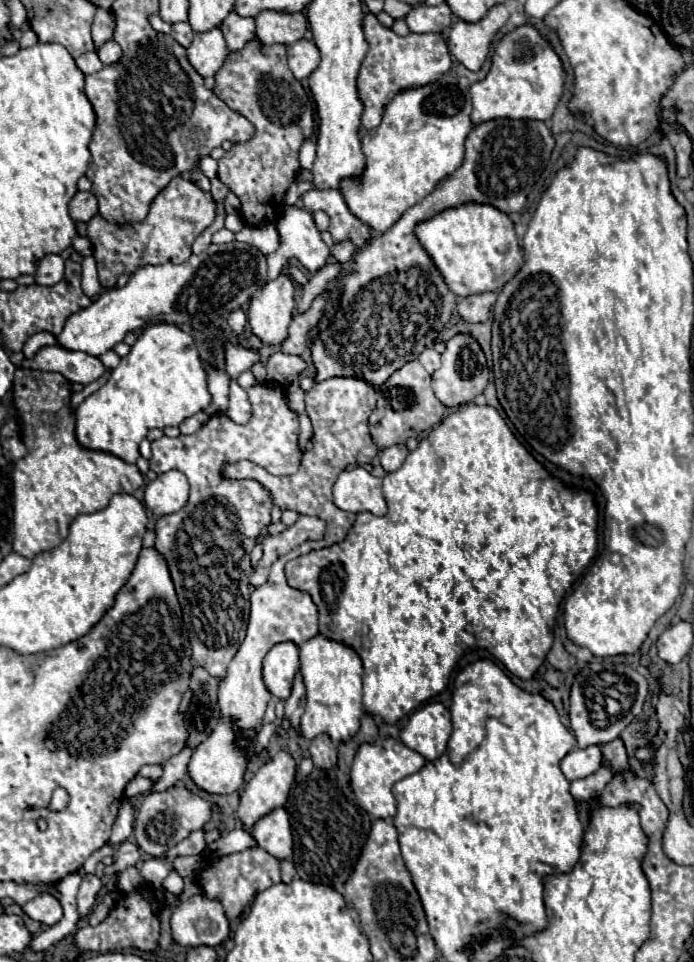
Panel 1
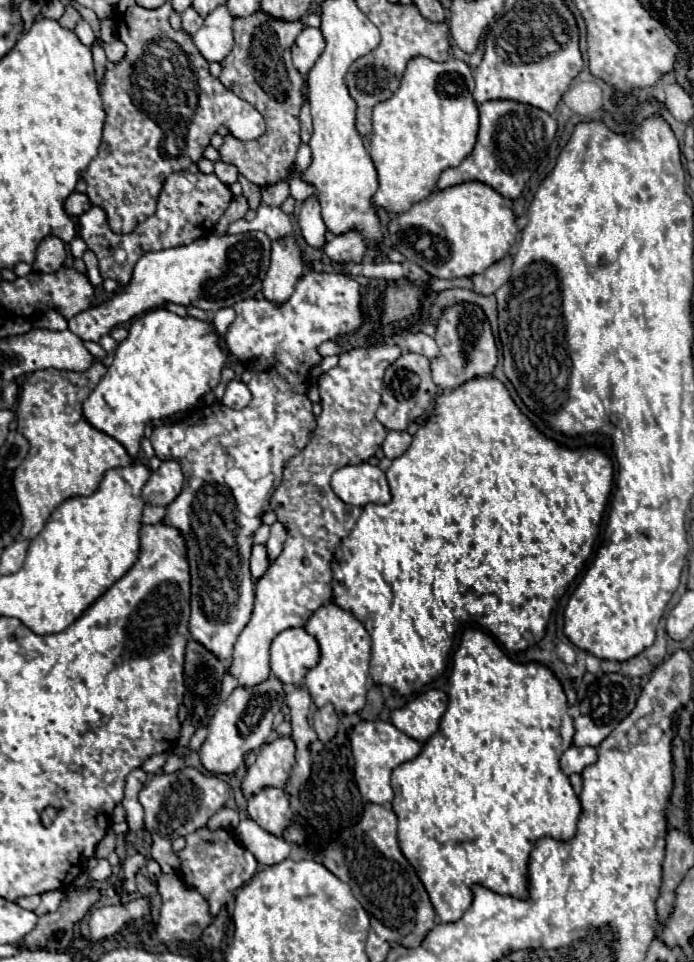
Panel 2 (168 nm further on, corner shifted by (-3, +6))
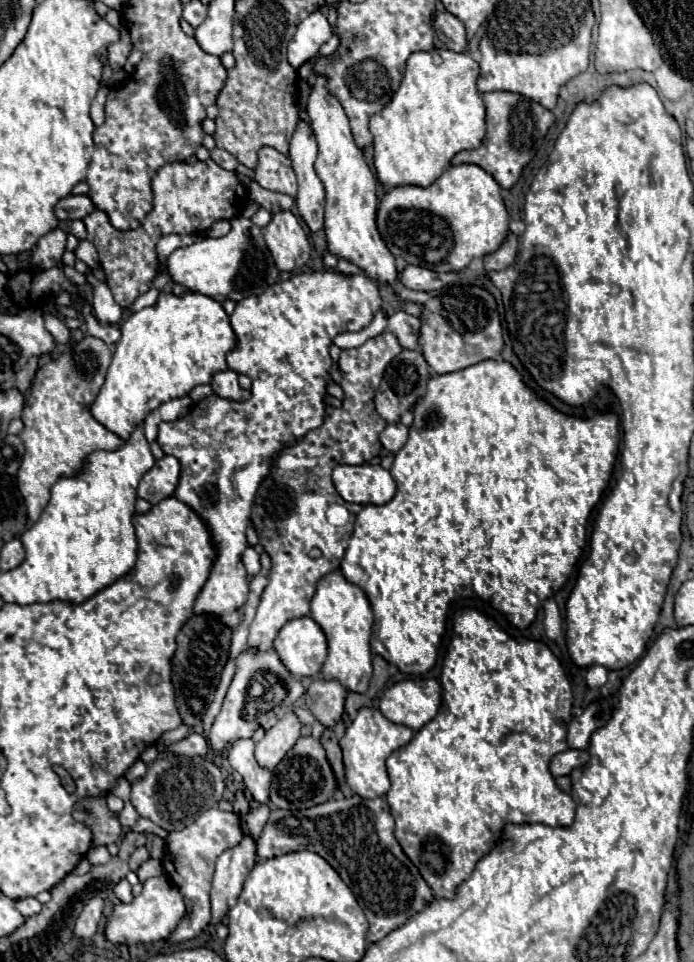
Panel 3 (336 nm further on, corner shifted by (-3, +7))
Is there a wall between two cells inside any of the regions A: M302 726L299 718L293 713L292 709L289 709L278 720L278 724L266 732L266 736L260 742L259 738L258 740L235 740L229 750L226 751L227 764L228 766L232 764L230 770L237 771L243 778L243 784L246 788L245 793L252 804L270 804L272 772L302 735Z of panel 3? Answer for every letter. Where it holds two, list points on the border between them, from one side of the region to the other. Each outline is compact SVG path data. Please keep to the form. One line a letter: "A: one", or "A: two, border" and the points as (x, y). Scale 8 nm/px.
A: two, border (256, 740), (254, 743), (255, 759), (271, 772)

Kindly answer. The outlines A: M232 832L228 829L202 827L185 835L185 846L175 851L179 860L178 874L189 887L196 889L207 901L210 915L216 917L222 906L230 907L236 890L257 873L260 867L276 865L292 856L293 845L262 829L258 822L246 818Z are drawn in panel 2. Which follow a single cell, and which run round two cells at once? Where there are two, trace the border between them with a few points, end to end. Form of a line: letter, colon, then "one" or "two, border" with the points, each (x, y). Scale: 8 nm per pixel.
A: two, border (234, 832), (236, 839), (256, 859), (260, 866)

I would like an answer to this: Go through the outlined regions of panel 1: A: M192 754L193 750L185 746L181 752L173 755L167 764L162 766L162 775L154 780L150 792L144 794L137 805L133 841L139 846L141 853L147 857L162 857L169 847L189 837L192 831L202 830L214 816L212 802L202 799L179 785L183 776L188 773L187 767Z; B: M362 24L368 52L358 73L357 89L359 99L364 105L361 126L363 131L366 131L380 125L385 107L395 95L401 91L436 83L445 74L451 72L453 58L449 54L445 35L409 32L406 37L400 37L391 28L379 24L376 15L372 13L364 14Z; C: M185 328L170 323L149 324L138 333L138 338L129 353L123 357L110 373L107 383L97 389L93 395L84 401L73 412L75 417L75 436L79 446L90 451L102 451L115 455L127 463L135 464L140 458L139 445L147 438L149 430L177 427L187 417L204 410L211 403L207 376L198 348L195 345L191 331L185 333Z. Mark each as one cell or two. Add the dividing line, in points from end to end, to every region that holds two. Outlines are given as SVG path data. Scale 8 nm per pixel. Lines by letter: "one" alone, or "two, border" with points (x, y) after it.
A: two, border (178, 785), (170, 786), (164, 791), (150, 792)
B: one
C: one

